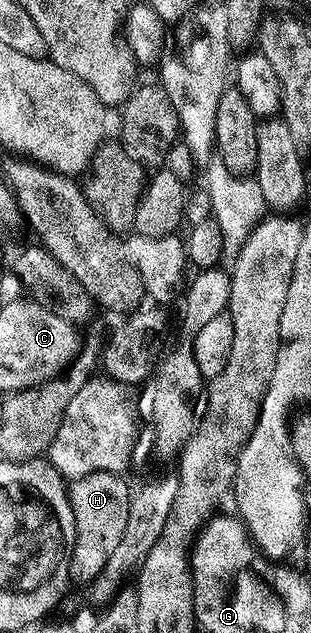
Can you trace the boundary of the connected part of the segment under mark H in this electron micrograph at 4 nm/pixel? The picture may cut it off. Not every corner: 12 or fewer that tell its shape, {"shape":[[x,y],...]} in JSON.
{"shape":[[124,475],[68,485],[74,581],[96,580],[127,530]]}

